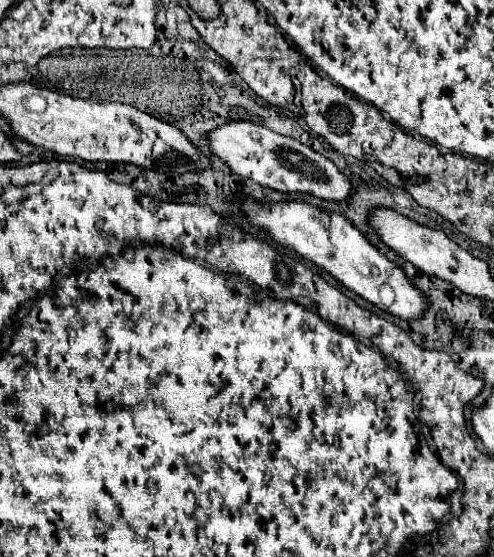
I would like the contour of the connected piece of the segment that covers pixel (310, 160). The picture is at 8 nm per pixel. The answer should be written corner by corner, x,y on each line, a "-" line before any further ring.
229,120
211,132
205,132
209,150
223,160
235,174
251,178
261,186
279,192
307,192
323,200
345,200
351,194
351,182
343,176
333,162
313,152
309,146
281,136
265,126
249,120

